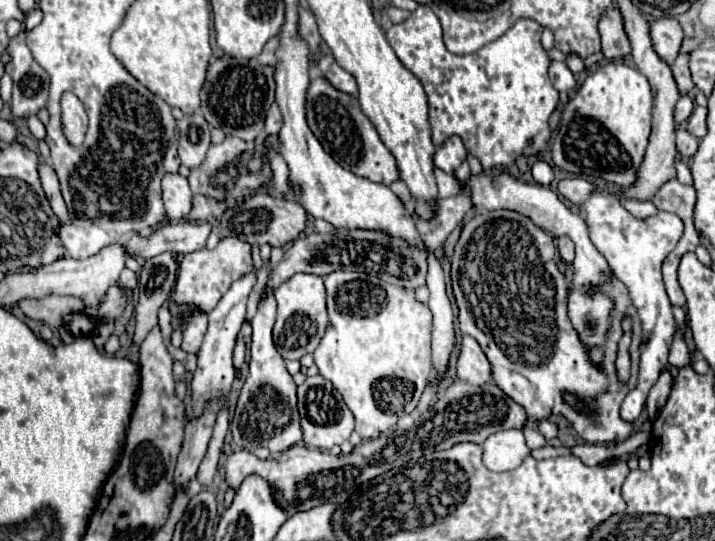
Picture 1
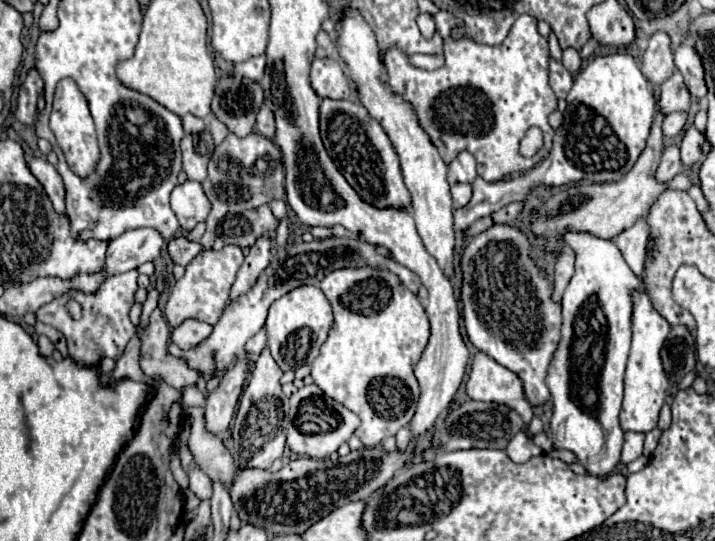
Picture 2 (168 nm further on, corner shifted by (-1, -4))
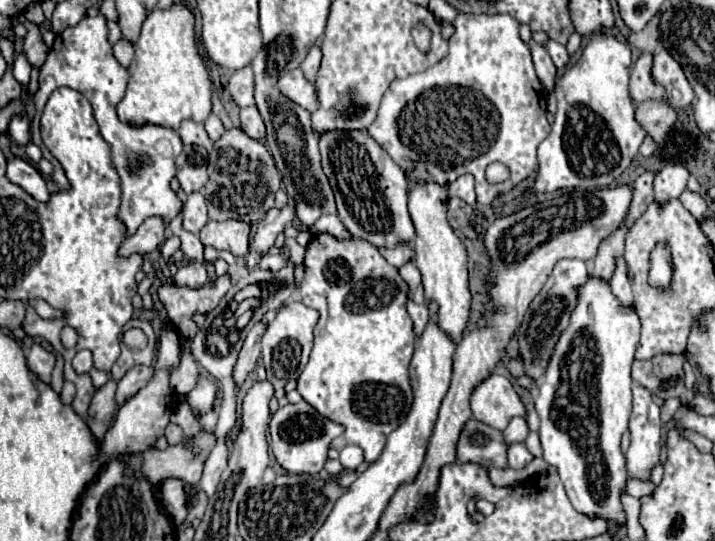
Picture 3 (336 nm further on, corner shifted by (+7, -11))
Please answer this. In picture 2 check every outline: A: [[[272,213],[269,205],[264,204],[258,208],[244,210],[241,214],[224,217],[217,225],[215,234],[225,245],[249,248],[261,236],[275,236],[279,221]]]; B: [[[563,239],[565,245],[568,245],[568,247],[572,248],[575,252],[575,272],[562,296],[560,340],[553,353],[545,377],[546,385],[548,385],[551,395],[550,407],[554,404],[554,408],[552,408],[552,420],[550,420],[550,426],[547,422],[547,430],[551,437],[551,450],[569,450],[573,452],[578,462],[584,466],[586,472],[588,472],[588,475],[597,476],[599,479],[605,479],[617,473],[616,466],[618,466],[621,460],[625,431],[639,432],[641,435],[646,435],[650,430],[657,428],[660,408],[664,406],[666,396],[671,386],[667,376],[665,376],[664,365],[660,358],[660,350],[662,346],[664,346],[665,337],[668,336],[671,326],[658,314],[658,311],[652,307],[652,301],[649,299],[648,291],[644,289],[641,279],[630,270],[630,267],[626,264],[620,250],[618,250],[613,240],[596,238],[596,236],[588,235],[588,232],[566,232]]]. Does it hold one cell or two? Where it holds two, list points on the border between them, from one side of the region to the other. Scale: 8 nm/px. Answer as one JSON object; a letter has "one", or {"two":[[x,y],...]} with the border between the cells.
{"A":"one","B":{"two":[[643,288],[631,295],[632,332],[619,413],[620,427],[624,431]]}}

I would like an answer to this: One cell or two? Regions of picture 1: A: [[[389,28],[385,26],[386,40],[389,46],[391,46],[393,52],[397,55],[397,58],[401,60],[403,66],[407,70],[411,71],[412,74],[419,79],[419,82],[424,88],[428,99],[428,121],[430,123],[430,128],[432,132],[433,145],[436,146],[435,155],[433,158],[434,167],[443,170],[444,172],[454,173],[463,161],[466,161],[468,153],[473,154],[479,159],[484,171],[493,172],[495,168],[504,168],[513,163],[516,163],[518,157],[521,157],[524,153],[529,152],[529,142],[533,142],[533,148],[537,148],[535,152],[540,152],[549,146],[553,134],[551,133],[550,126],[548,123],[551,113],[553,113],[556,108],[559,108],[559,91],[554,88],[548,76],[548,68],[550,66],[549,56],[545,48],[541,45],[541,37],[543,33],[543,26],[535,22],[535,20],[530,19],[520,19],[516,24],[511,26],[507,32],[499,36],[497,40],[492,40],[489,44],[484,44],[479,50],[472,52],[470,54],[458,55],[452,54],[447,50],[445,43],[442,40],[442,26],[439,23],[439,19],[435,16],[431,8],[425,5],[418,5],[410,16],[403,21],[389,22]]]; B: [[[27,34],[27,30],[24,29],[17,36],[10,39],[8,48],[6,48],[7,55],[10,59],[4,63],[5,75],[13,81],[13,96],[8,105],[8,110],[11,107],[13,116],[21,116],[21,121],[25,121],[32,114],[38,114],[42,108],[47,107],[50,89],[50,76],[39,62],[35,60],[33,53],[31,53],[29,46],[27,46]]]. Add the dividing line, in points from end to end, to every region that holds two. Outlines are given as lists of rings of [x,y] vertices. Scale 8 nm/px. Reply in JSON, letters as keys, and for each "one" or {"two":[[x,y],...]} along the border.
{"A":{"two":[[436,146],[448,136],[455,134],[468,152]]},"B":"one"}

